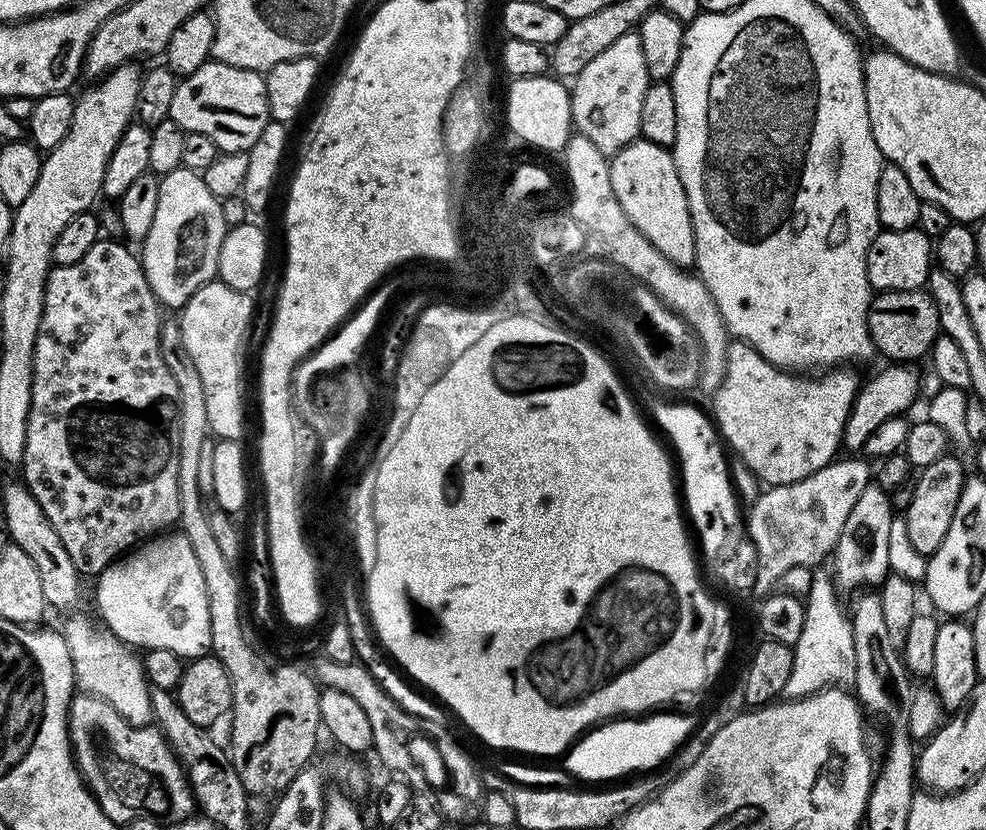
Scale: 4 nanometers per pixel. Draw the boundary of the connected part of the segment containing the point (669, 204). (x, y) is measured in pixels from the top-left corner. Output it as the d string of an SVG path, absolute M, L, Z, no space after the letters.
M637 138L611 157L608 169L610 186L614 186L614 198L618 198L618 206L626 210L626 218L634 222L634 226L650 241L654 250L658 250L679 268L691 269L696 262L694 226L686 190L676 169L675 155L654 142Z

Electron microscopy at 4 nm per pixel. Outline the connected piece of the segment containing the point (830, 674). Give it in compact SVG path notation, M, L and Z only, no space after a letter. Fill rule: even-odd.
M827 571L811 573L812 585L804 600L804 621L798 642L791 645L792 665L783 695L790 700L812 696L823 688L854 685L854 638L849 617L836 601L838 589Z

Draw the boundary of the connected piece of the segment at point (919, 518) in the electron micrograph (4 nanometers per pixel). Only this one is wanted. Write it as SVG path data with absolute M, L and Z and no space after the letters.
M942 455L932 464L926 465L915 477L916 485L915 480L911 485L912 497L908 500L908 509L902 513L902 519L906 526L906 538L920 556L933 556L938 546L942 546L942 538L946 538L950 522L954 522L954 510L958 510L958 498L962 498L966 479L964 464L965 461L959 456Z

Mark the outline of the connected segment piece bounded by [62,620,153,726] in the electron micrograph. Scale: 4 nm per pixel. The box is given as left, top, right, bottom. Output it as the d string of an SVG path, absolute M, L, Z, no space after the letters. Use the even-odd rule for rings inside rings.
M88 620L70 621L65 628L62 628L62 635L70 650L76 683L87 695L108 700L110 706L114 706L114 710L118 710L120 717L128 724L144 726L153 719L148 677L144 674L144 665L141 657L129 645L125 644L123 640L112 635L111 632L105 630L103 627L97 626L95 628Z

